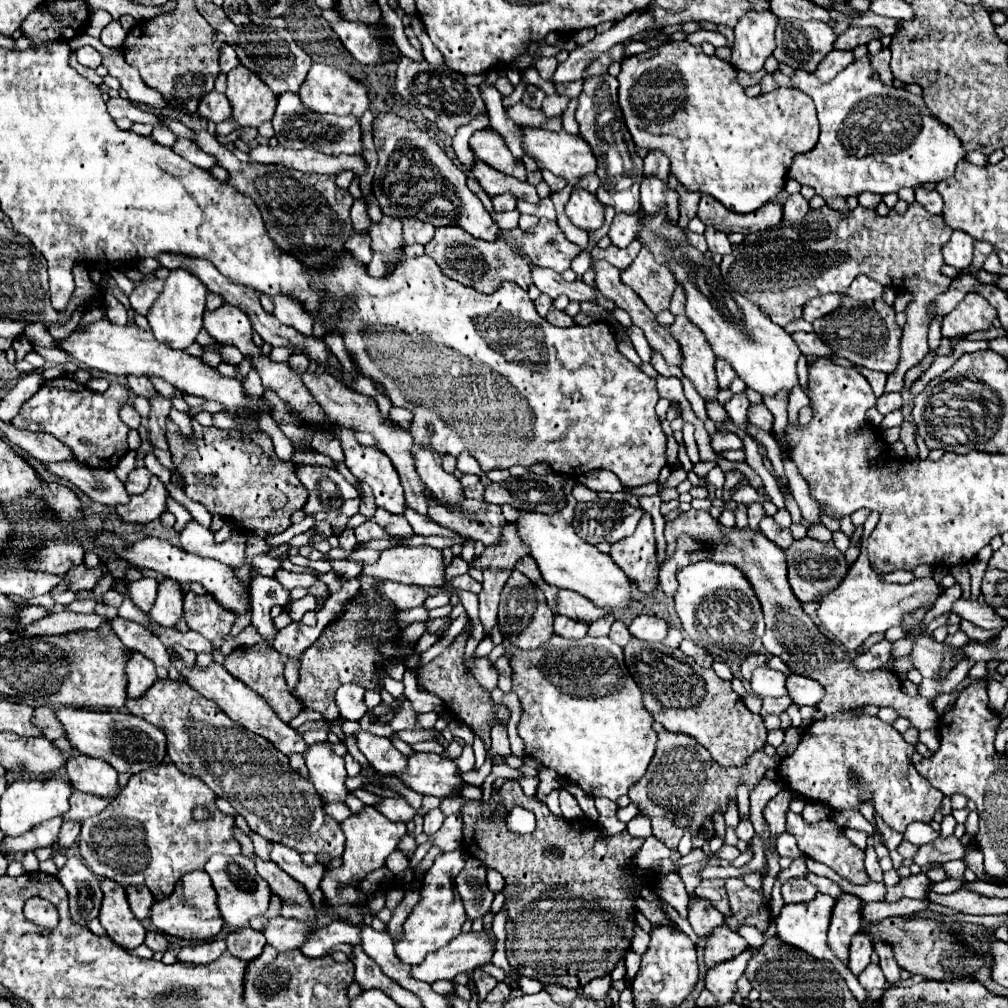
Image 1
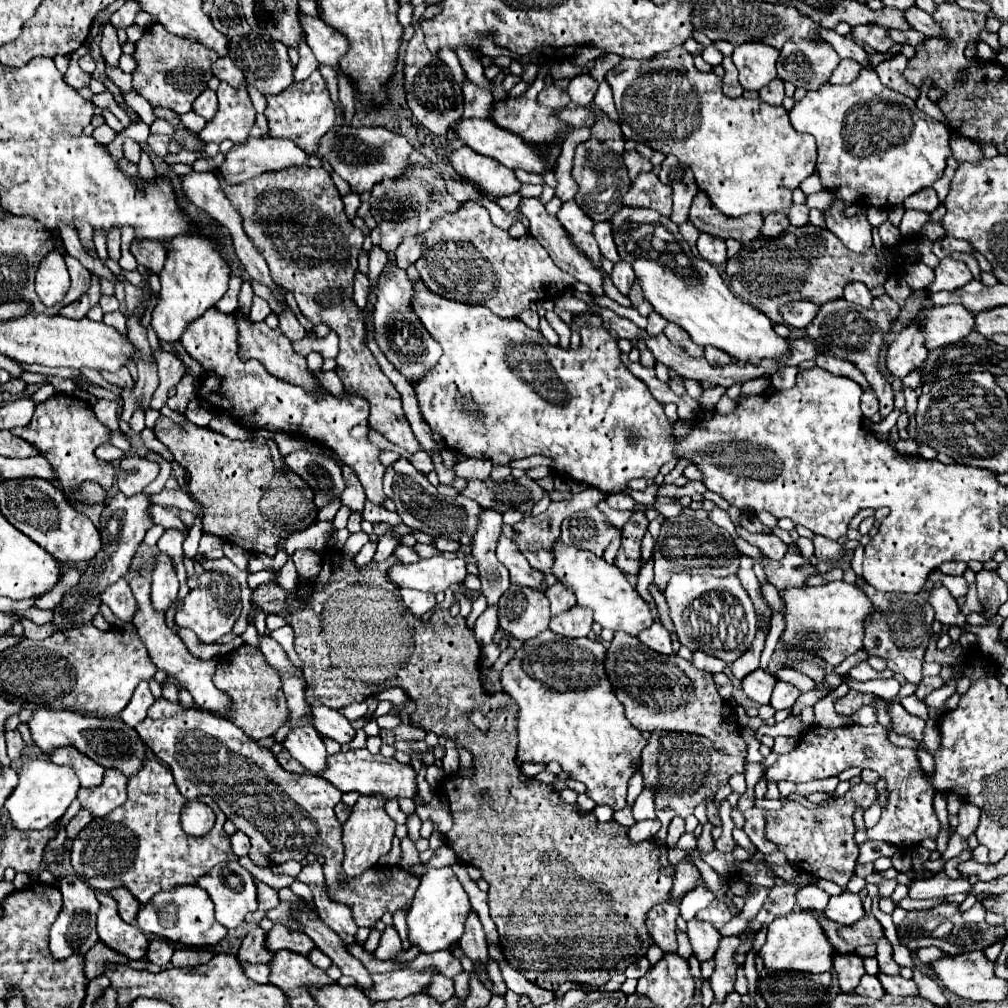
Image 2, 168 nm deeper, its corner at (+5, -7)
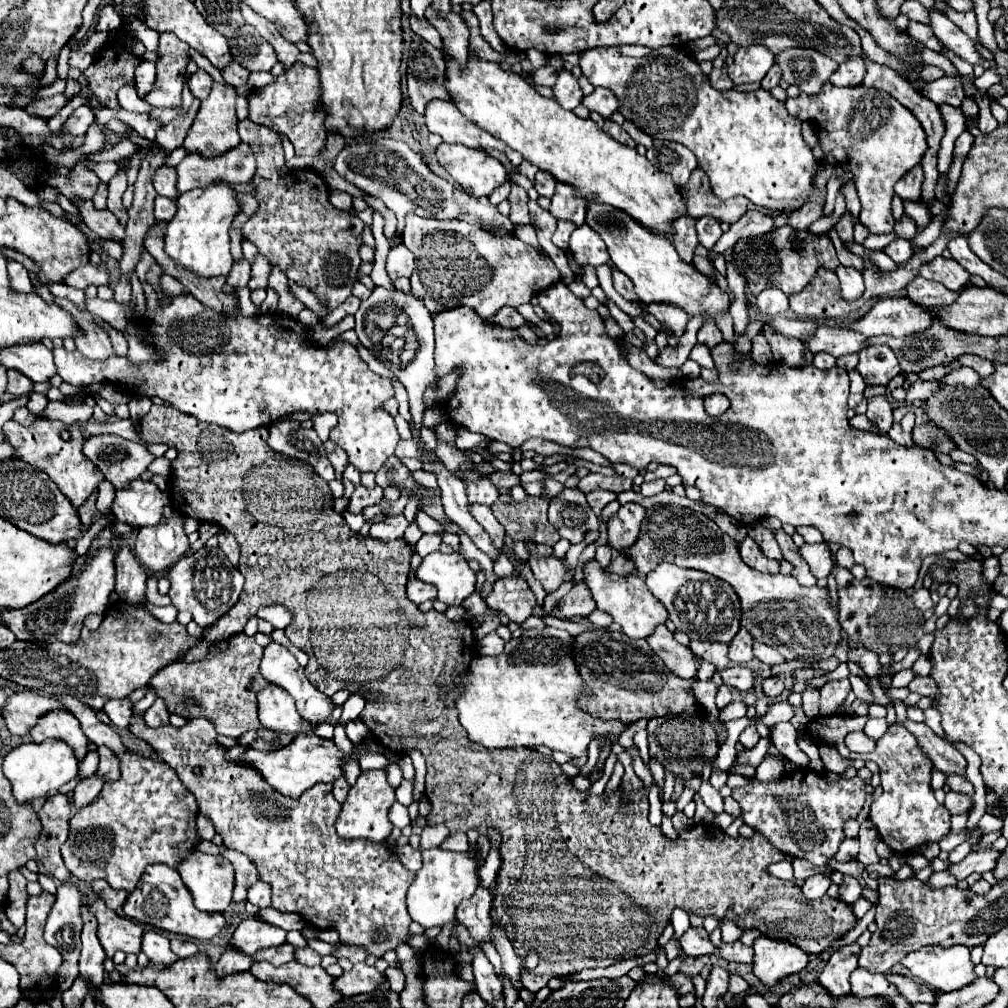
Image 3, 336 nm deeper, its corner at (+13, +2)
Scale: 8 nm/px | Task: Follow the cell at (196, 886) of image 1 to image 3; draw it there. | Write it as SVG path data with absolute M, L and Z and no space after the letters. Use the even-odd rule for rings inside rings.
M153 864L153 866L147 866L143 878L139 880L141 886L137 886L125 900L123 904L123 910L125 910L125 916L131 918L131 920L137 920L141 924L151 924L159 930L165 930L165 932L171 932L171 934L183 934L183 936L189 936L189 938L197 938L197 940L209 940L213 938L215 934L219 934L225 926L225 918L223 914L209 914L209 912L201 912L195 908L193 904L193 898L191 898L191 892L183 886L183 880L179 878L179 872L169 868L169 866L159 866L159 864Z

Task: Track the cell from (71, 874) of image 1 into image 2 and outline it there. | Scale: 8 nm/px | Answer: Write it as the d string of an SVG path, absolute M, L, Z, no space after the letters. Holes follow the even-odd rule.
M77 875L63 877L59 881L59 889L63 895L63 909L59 917L55 919L51 927L51 939L49 939L49 949L57 957L69 957L73 953L85 955L97 941L97 931L95 931L95 913L99 909L99 901L95 897L95 891Z

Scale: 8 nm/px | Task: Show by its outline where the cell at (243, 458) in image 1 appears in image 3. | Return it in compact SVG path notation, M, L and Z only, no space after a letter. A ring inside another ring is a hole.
M155 404L139 422L139 430L145 442L173 442L177 448L177 458L173 460L173 472L169 476L173 510L177 514L191 514L201 522L215 522L219 528L231 532L239 544L239 572L245 576L241 598L223 618L205 630L205 638L211 642L227 640L243 632L247 620L255 616L259 608L285 606L293 612L285 636L293 646L309 654L305 674L317 690L335 694L339 688L347 688L363 694L373 688L387 694L381 700L369 700L359 718L369 726L371 736L383 742L385 748L395 752L419 748L425 754L425 796L433 806L427 824L443 824L449 828L451 836L455 832L469 832L471 828L481 836L489 836L491 828L501 832L501 866L497 880L489 888L493 894L491 918L507 930L507 938L511 938L519 956L529 952L539 956L539 966L535 970L523 970L521 980L527 990L537 992L547 986L551 978L575 974L583 968L595 968L599 966L597 960L611 960L613 964L653 952L673 908L683 908L701 916L713 914L723 920L725 910L733 906L733 920L739 928L757 928L771 938L789 940L811 954L821 954L857 924L849 904L829 896L807 900L793 882L769 876L765 868L771 862L783 860L785 854L779 854L779 850L775 850L759 832L745 840L731 838L713 824L703 824L681 830L681 840L673 844L661 828L649 824L649 802L643 790L633 792L631 804L621 808L621 790L615 790L607 800L603 796L579 792L551 756L541 756L537 750L527 748L491 750L463 738L463 726L459 724L457 714L445 706L445 700L437 696L435 682L467 674L467 666L471 666L473 654L477 654L475 630L467 620L447 620L435 610L425 614L405 596L407 574L411 570L411 548L403 538L387 544L371 536L361 538L349 530L347 522L337 512L333 512L323 526L271 526L271 522L259 522L259 518L251 514L251 496L255 492L255 466L263 466L263 462L267 462L263 454L273 452L267 446L267 438L263 438L263 450L243 454L243 434L199 422L173 406Z

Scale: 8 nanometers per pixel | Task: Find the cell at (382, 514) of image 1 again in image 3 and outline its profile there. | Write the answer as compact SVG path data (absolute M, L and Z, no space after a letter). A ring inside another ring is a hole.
M425 534L425 536L421 536L421 540L417 542L415 550L417 550L417 554L423 558L425 554L439 550L439 544L441 544L441 538L439 538L439 536L435 536L435 534Z

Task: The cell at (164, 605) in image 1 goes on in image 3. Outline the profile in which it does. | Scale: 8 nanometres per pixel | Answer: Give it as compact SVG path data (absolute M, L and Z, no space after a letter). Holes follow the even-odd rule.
M183 516L161 520L155 526L145 526L137 532L135 554L139 562L153 574L167 572L189 550L189 540L183 532Z

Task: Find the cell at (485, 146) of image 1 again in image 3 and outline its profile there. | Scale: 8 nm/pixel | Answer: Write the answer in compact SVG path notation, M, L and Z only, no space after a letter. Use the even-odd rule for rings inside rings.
M443 142L435 154L439 164L471 196L489 196L507 180L505 166L487 152L483 154L483 150L471 150L467 146L451 146Z

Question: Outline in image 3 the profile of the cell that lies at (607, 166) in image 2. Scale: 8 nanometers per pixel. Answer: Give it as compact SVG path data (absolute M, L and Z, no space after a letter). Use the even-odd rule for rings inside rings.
M559 182L555 196L551 198L549 212L559 220L571 220L577 226L581 226L585 222L585 216L587 216L587 200L577 198L573 186Z

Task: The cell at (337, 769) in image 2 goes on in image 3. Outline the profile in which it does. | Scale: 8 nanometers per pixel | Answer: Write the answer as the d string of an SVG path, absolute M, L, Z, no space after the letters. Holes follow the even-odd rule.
M307 732L295 736L295 740L281 750L273 750L273 752L247 750L241 756L241 762L255 766L263 774L263 778L271 784L271 788L275 788L285 796L295 798L301 796L307 788L311 788L317 782L335 782L337 778L341 778L345 774L343 772L343 766L347 762L345 756L351 758L351 754L345 754L341 748L337 748L333 740L325 740L319 738L315 732Z

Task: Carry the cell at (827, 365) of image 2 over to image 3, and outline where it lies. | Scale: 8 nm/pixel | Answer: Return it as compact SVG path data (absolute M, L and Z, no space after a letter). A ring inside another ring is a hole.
M817 352L817 354L813 356L813 364L815 364L817 368L821 368L821 370L827 370L827 368L833 368L833 366L837 364L837 358L831 356L831 354L827 354L827 352Z

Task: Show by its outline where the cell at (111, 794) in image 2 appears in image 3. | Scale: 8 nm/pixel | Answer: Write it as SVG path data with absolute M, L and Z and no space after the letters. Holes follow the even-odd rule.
M99 746L97 754L99 754L97 774L103 778L103 782L115 782L119 778L119 760L117 760L117 756L107 746Z

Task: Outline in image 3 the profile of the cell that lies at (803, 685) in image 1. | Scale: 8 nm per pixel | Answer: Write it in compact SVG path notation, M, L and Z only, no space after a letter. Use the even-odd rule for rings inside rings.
M769 676L769 678L763 682L763 690L765 690L765 694L767 694L769 698L779 696L779 694L783 692L783 682L781 682L781 678L779 678L779 676Z

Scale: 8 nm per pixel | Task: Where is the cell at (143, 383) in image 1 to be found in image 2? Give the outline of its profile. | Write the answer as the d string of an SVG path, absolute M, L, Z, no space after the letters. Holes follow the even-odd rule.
M121 367L119 371L115 371L115 373L111 373L111 371L101 371L101 375L109 381L109 383L115 383L115 385L119 385L121 389L133 389L133 385L135 385L135 381L131 379L131 373L129 373L129 369L127 367Z

